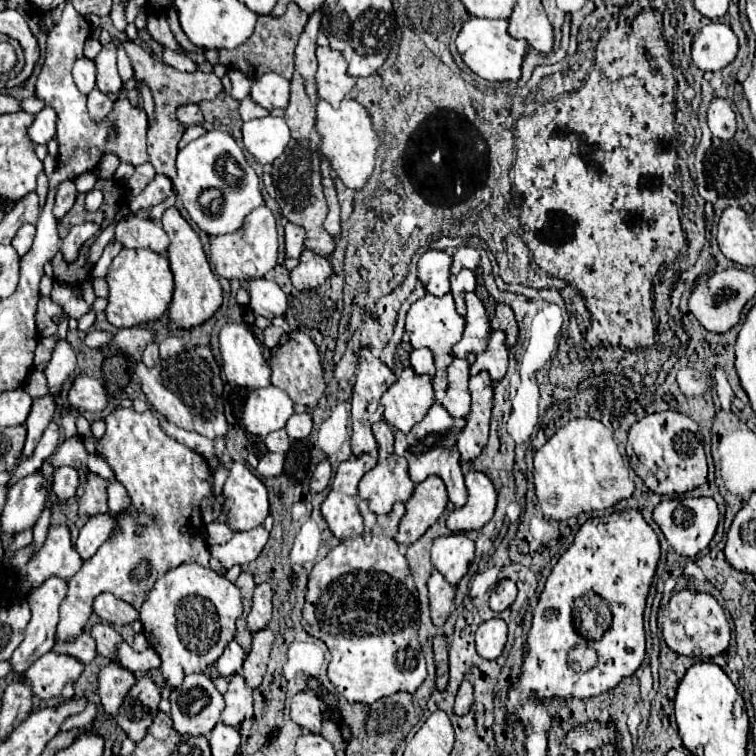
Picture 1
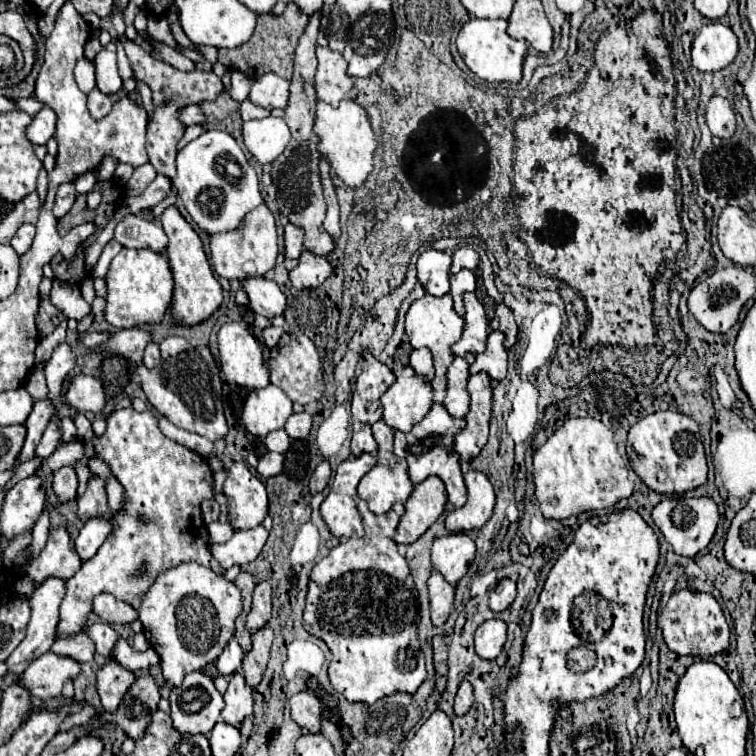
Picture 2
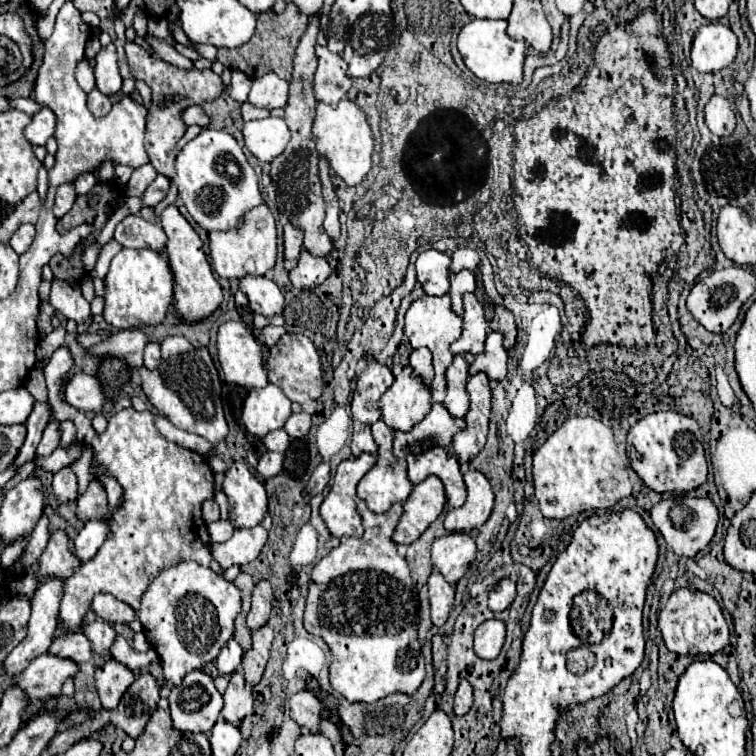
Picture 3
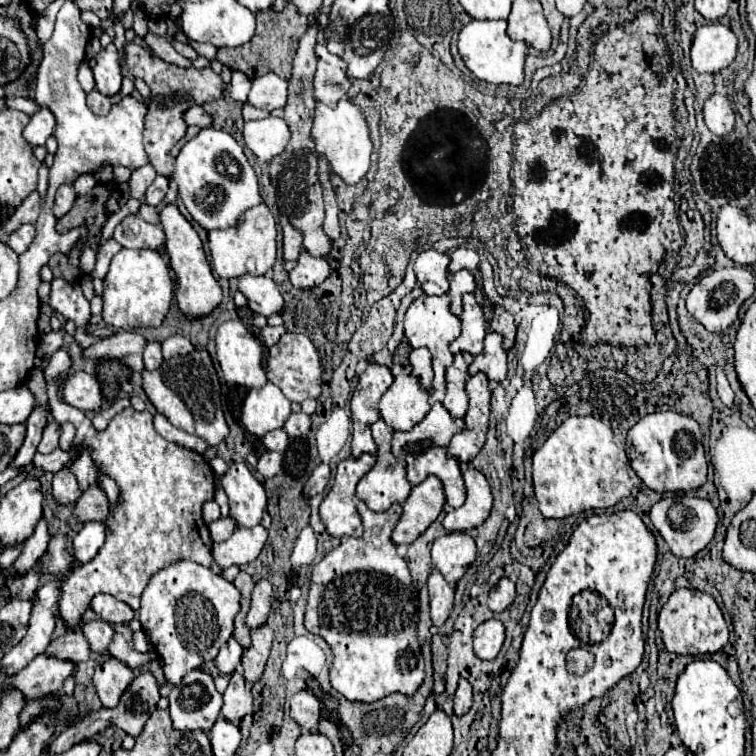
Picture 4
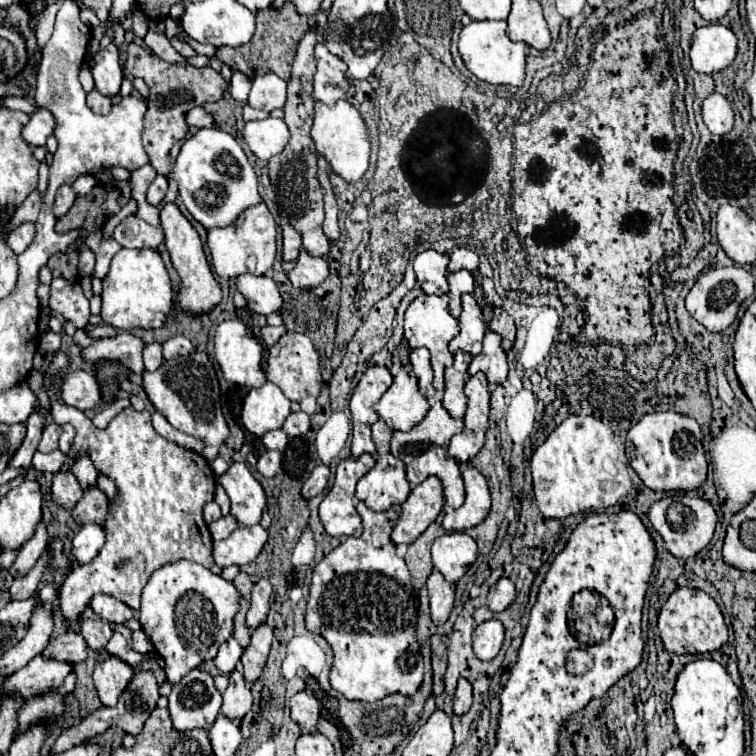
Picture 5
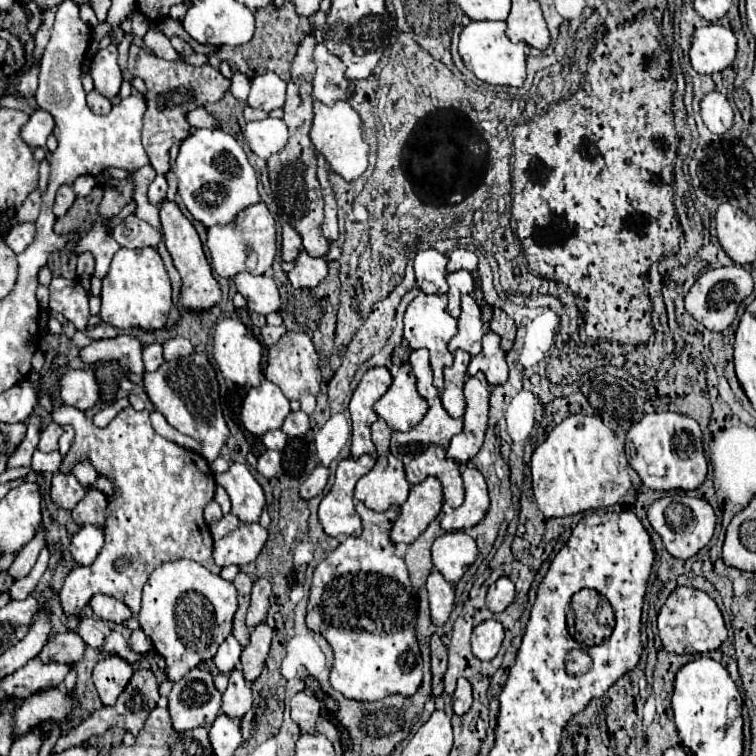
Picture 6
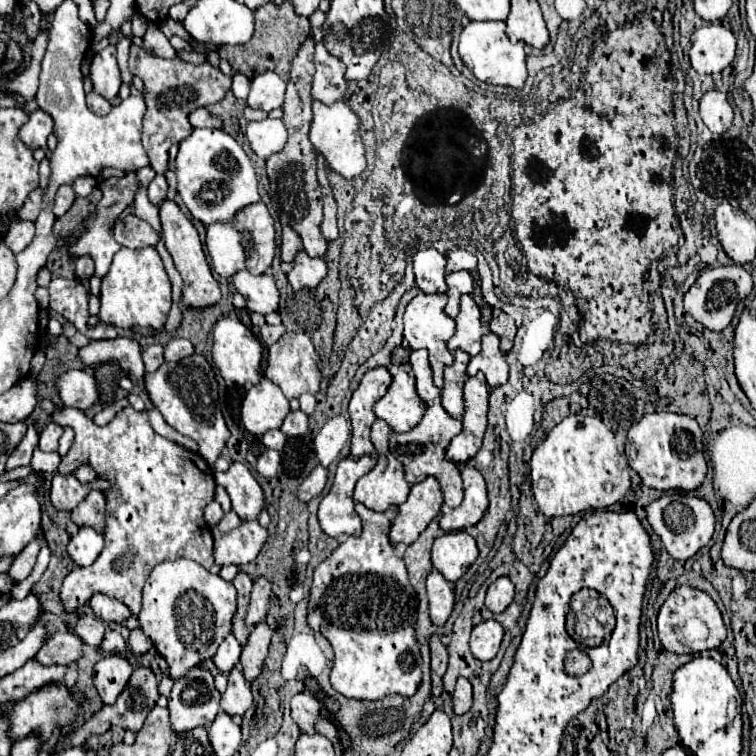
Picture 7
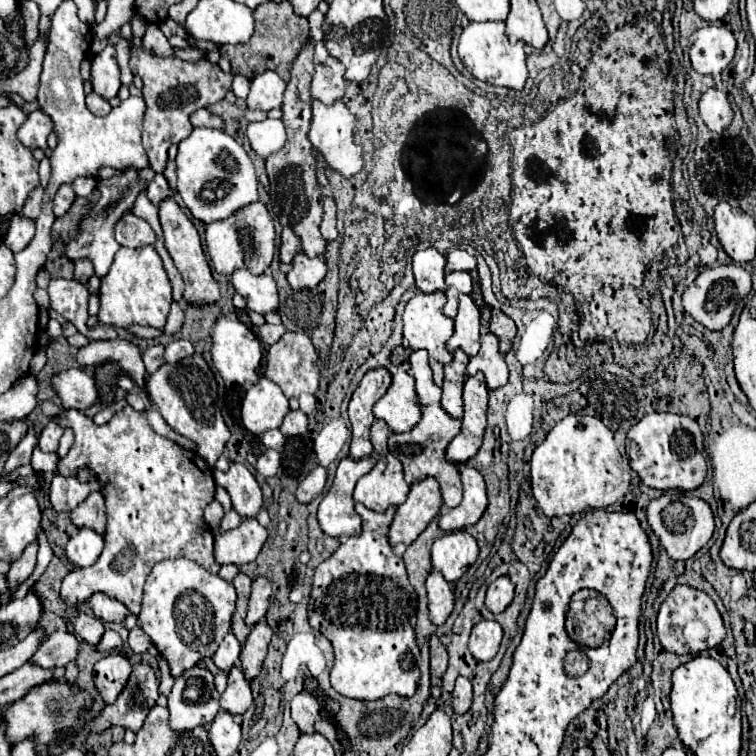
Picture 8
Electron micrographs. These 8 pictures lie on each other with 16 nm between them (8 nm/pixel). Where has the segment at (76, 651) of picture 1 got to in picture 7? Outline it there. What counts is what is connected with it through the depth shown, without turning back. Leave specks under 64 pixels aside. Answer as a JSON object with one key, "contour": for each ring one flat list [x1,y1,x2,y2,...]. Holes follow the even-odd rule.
{"contour":[[54,632,48,636,48,640,42,644,42,648,36,652,34,660,42,666,52,664,68,664,72,660,78,660,82,652,82,640,72,632]]}

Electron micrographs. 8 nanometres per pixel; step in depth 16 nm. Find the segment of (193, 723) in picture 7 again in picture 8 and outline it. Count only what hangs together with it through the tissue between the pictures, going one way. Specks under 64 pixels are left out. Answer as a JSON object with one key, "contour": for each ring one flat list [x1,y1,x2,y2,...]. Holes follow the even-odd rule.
{"contour":[[192,666,174,680,168,694,170,728,176,732,208,726,220,710,220,694,214,688,214,676,204,666]]}

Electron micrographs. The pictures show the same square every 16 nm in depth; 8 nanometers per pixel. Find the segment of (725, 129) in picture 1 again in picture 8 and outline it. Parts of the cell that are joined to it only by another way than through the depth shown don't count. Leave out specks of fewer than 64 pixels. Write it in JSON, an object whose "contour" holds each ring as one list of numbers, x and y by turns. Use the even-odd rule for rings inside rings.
{"contour":[[708,88,698,100,698,114,714,132,724,132,732,122,732,106,718,88]]}

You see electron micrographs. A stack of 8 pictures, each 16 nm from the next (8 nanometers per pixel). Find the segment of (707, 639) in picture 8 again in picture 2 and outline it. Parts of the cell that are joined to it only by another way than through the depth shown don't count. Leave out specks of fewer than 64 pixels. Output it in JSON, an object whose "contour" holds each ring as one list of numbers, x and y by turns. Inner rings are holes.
{"contour":[[678,590,670,596,660,616,660,630,668,650,694,658,710,658,722,652,730,640,728,622,714,596,704,592,692,592,692,590]]}

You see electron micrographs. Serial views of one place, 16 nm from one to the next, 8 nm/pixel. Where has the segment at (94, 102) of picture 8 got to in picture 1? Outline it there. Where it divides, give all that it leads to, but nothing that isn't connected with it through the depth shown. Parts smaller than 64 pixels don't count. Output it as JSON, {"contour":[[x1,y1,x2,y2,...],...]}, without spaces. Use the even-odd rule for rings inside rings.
{"contour":[[94,88,90,94,88,94,88,112,90,112,90,116,94,118,94,120,102,120,102,118,106,118,108,114,110,114,110,110,112,110,112,100,106,96,106,94,102,94,98,88]]}

